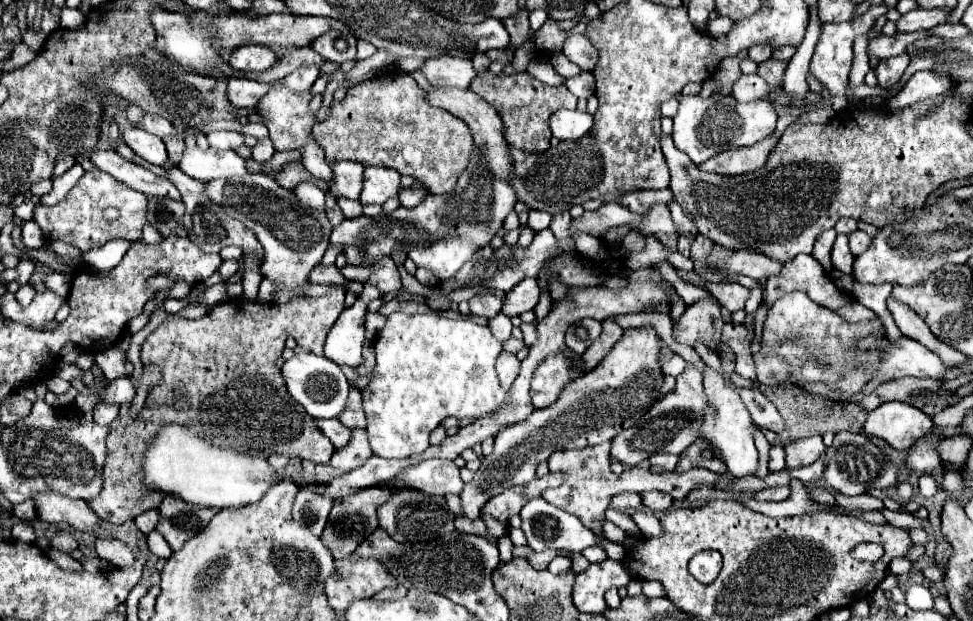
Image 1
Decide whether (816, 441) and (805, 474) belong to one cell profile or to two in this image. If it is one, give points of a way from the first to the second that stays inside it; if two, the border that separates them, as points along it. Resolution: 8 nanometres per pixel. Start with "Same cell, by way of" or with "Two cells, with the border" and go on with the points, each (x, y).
Two cells, with the border (787, 467), (800, 468), (810, 466), (816, 461), (818, 461), (823, 452), (825, 452)

